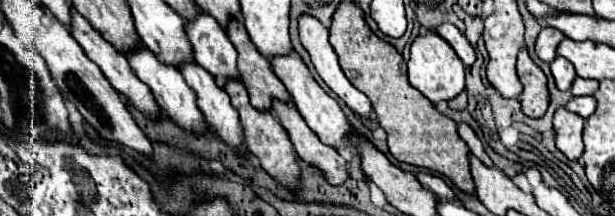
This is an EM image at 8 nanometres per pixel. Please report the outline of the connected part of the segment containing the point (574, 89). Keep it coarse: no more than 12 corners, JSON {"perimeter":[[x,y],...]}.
{"perimeter":[[577,77],[571,85],[573,95],[593,95],[599,83]]}

